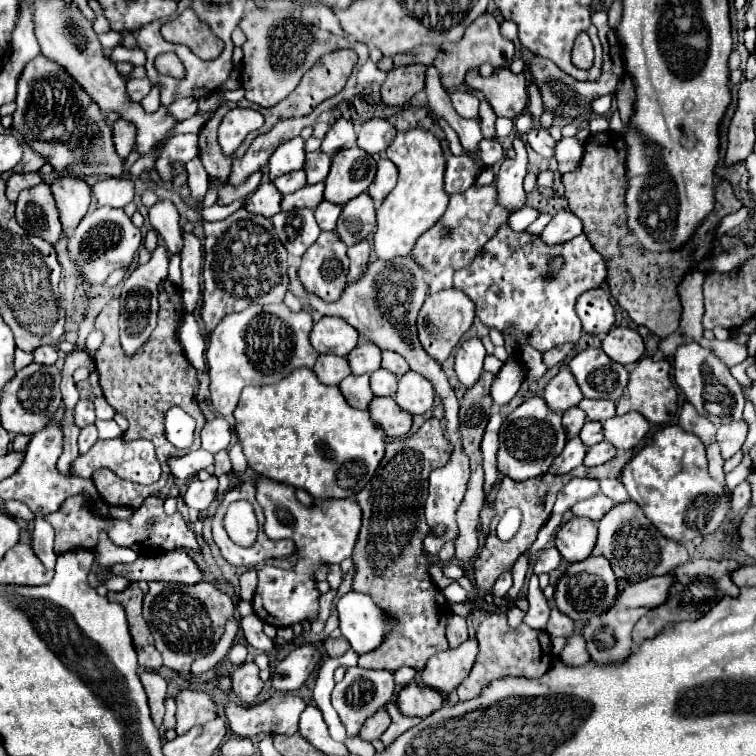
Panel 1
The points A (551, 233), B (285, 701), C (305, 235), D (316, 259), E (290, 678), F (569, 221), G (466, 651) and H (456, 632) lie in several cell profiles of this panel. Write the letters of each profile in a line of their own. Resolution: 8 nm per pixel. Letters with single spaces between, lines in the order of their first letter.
A F
B
C
D
E
G
H

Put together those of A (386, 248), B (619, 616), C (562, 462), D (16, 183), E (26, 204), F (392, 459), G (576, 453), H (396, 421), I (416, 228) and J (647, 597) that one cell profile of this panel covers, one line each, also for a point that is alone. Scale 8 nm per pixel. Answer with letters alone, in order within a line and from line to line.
A I
B J
C G
D
E
F
H

